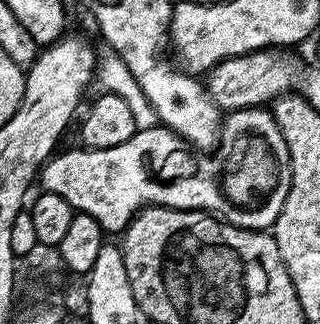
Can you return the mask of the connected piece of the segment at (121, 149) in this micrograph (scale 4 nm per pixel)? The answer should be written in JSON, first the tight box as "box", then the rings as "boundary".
{"box":[40,106,290,234],"boundary":[[[262,106],[233,109],[223,119],[222,134],[218,147],[198,161],[195,149],[179,138],[170,128],[157,126],[140,129],[128,142],[107,148],[83,148],[75,146],[67,152],[55,151],[42,166],[40,173],[41,191],[60,194],[64,202],[74,207],[75,213],[83,212],[100,222],[103,233],[121,234],[130,221],[144,206],[152,208],[183,208],[208,212],[237,228],[255,230],[273,229],[276,218],[282,212],[284,198],[290,189],[290,155],[278,117],[273,111],[265,112]]]}

